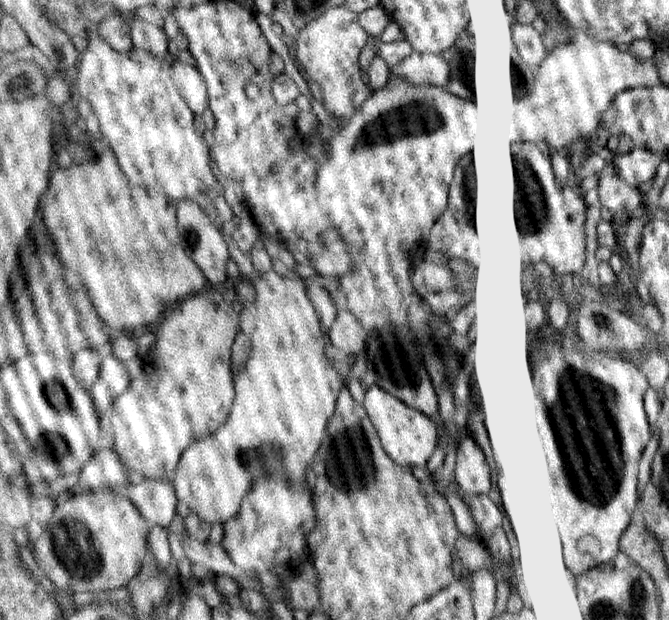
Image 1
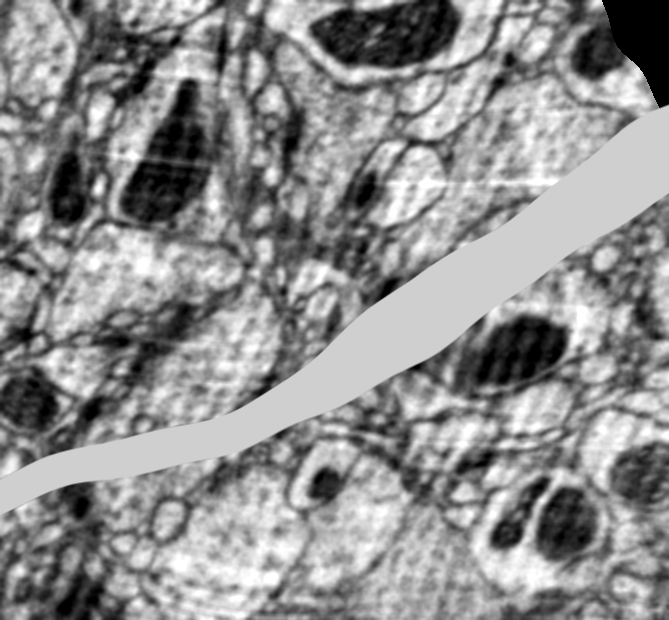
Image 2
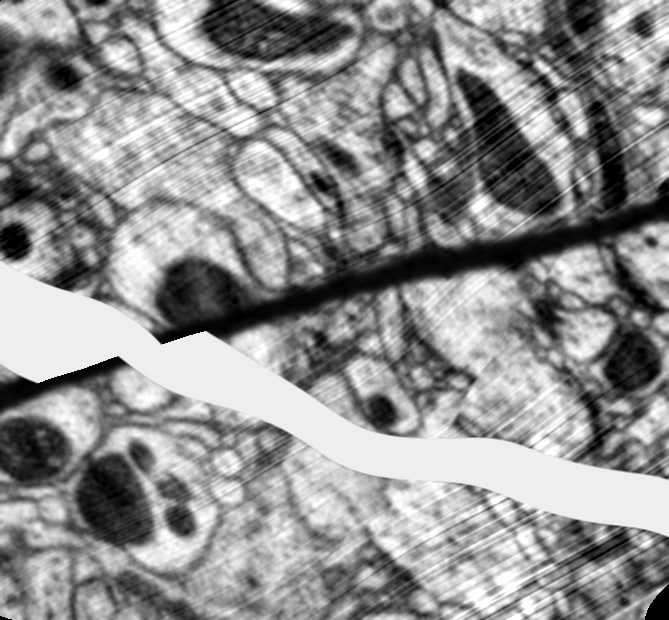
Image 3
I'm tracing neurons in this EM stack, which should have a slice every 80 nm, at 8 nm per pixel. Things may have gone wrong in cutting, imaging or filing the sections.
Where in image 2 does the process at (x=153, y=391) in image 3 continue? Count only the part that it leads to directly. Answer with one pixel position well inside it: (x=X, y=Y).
(x=540, y=406)

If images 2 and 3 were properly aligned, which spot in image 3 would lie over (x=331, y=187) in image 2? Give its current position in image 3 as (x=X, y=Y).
(x=356, y=185)

